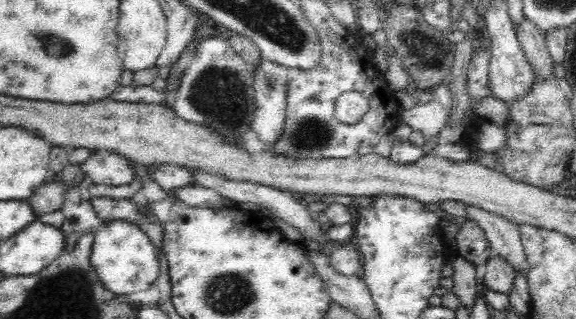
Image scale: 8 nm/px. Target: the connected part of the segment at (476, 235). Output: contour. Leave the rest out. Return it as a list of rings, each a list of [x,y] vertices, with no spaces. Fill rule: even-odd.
[[[466,219],[458,228],[456,241],[459,255],[481,267],[483,258],[490,252],[485,232],[481,226],[473,219]],[[473,249],[484,252],[479,253],[478,256],[477,251],[473,254]]]

